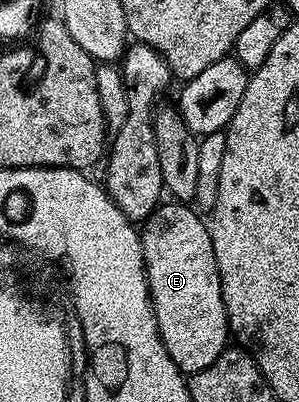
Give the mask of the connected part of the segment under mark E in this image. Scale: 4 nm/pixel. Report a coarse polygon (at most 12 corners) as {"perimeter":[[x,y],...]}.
{"perimeter":[[185,203],[140,230],[149,294],[182,373],[231,334],[209,226]]}

